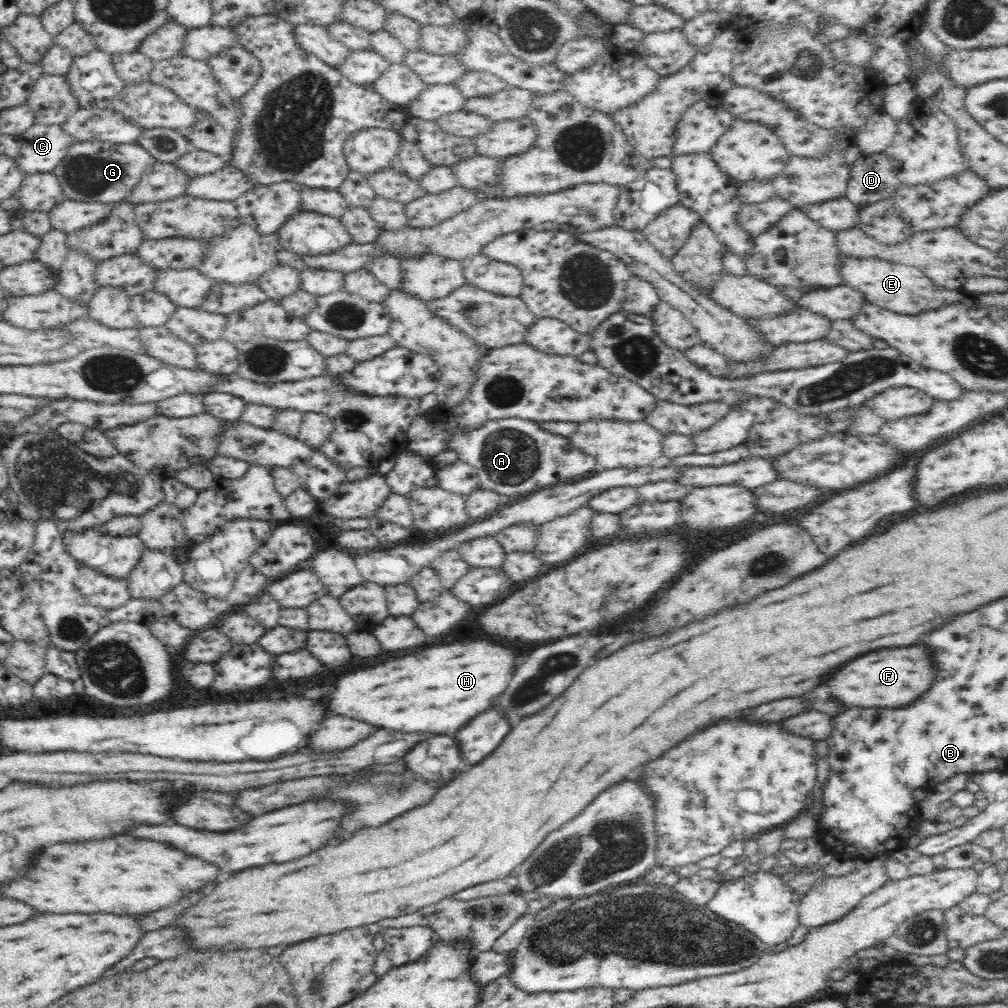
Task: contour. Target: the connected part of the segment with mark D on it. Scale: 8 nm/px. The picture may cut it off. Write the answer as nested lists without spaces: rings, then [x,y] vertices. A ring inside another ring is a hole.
[[[876,152],[868,155],[860,154],[857,160],[851,165],[845,198],[854,204],[865,207],[878,201],[891,199],[898,186],[899,179],[891,170],[884,152]]]

